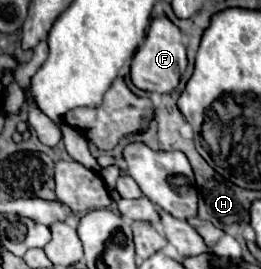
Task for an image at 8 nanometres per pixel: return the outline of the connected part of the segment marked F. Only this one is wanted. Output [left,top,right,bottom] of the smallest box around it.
[130,17,186,93]

